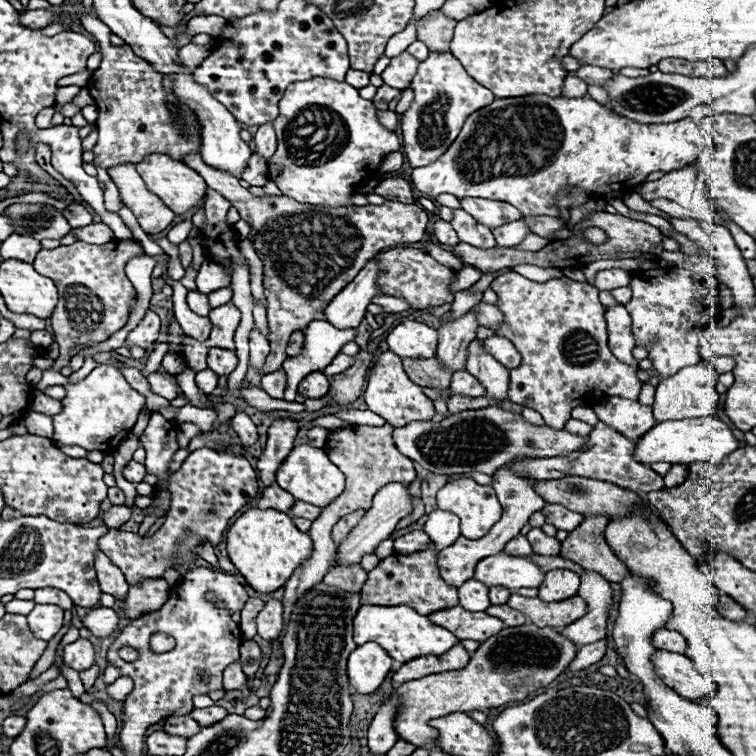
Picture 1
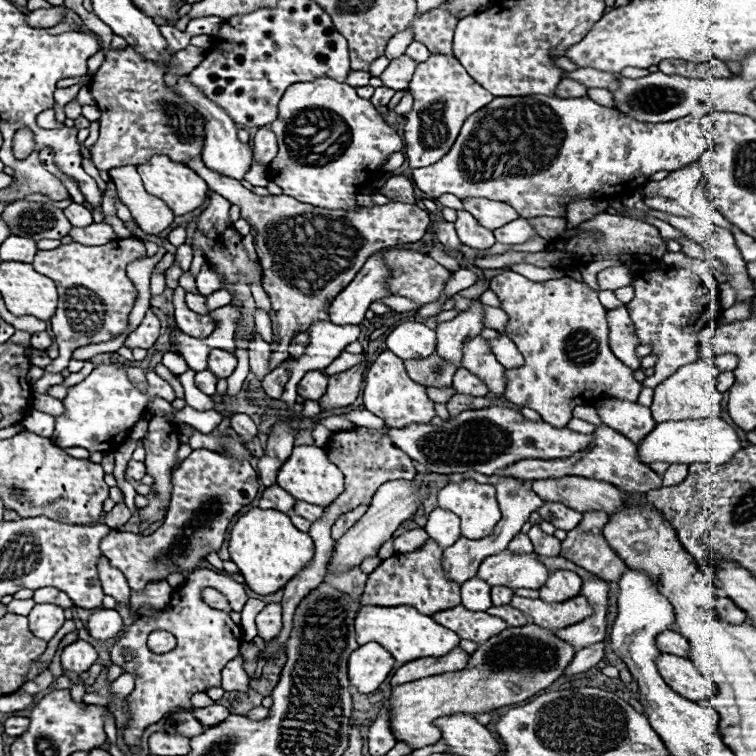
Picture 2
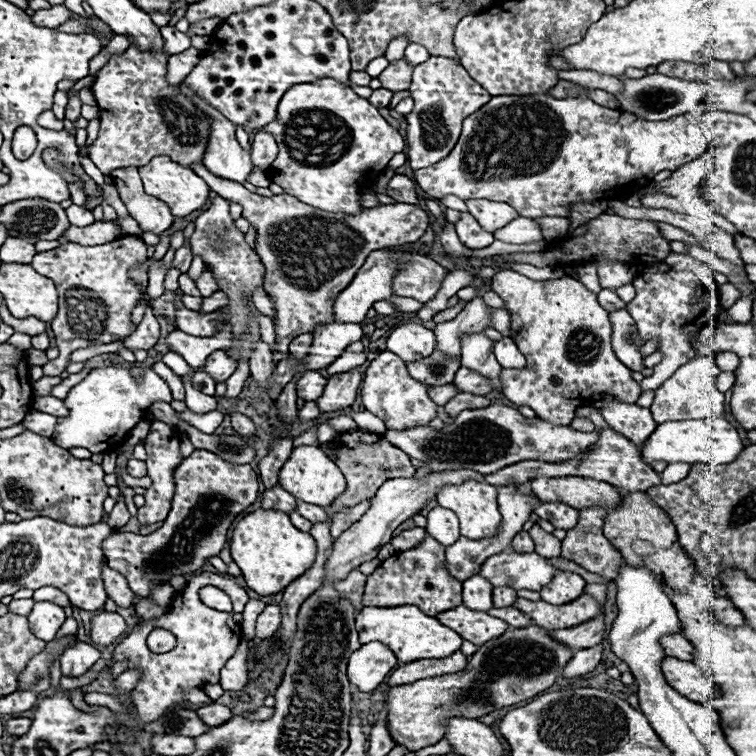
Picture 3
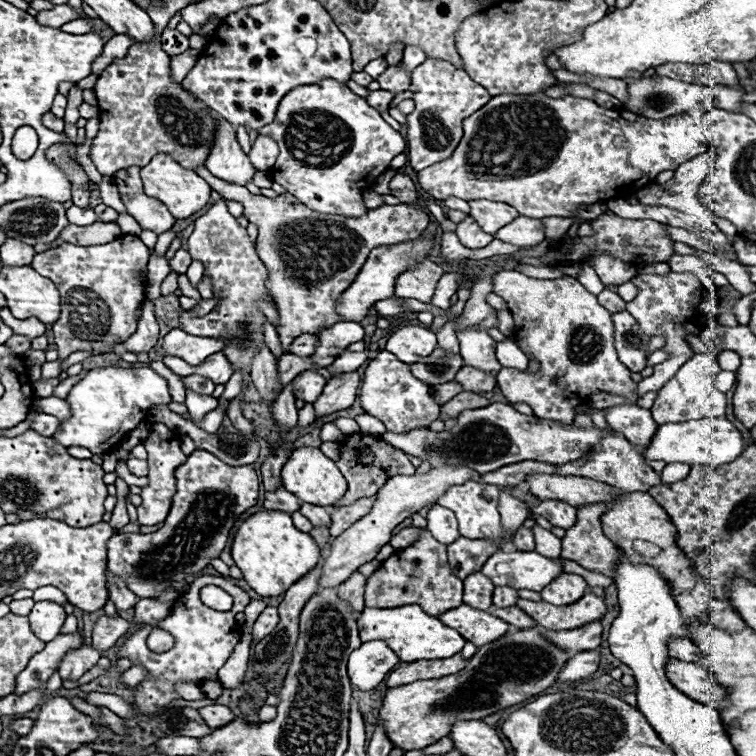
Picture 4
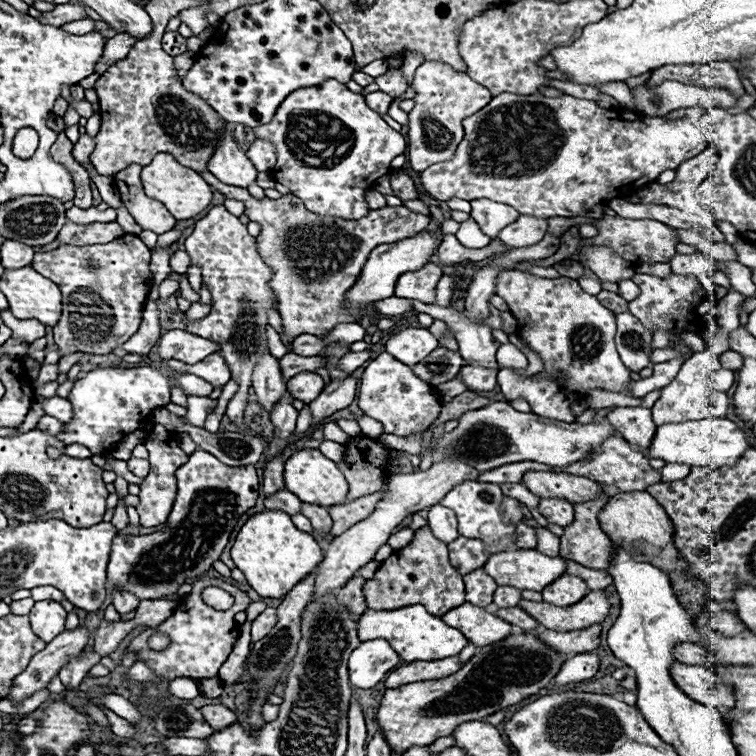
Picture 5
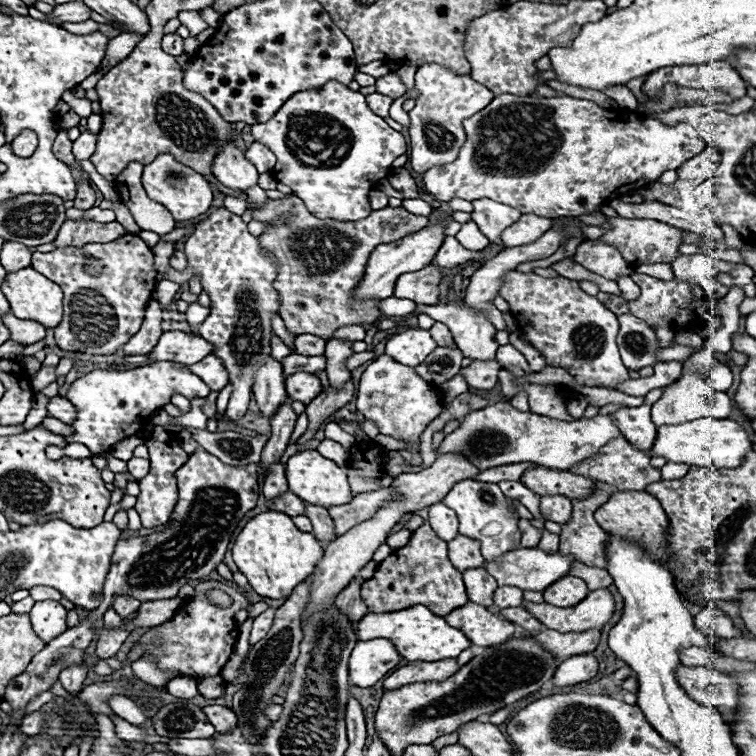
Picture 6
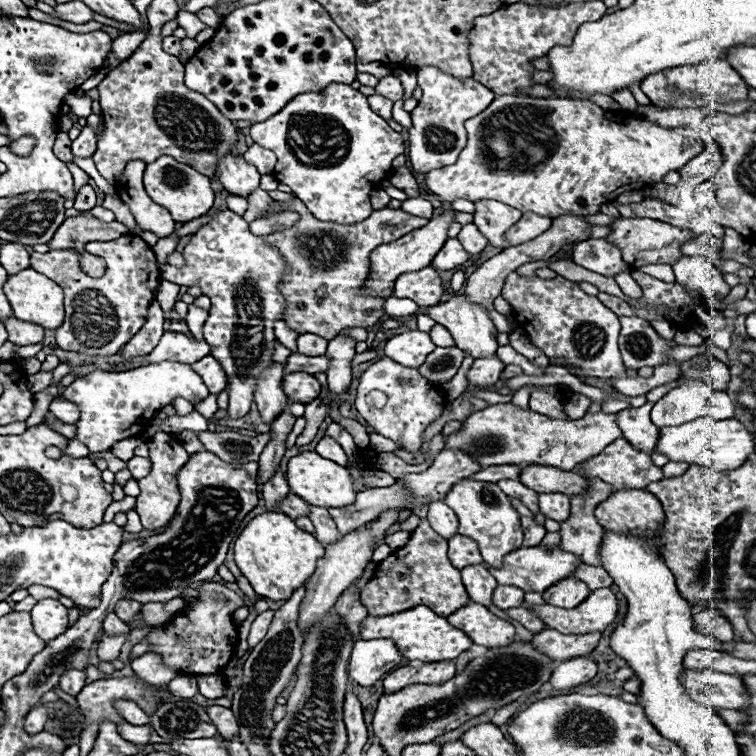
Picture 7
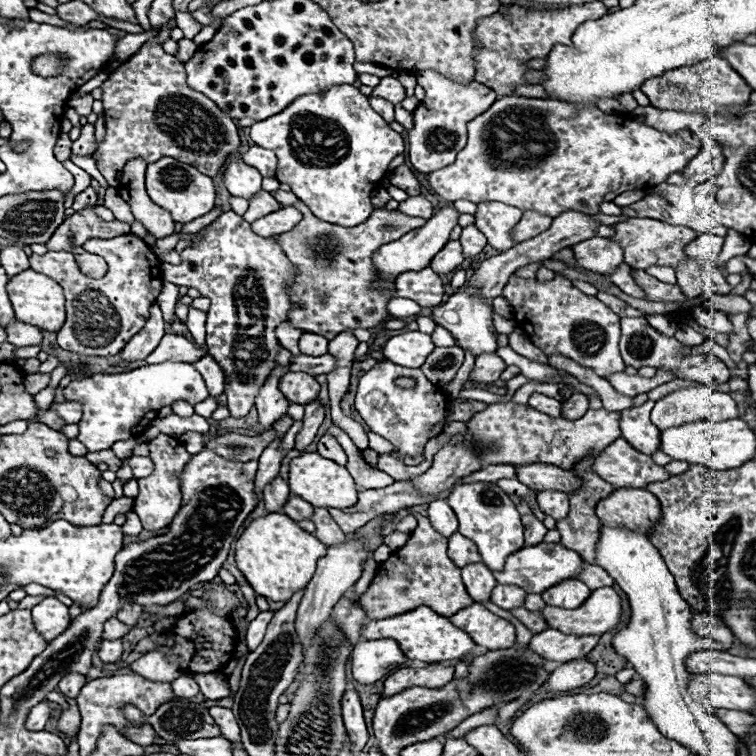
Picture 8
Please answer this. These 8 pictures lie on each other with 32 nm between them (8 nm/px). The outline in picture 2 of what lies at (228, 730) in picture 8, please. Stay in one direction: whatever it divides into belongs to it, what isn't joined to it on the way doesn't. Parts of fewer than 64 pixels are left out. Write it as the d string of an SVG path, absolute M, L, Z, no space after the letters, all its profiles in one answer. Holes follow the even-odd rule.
M212 704L212 706L208 706L208 708L194 708L192 714L194 714L194 718L200 720L202 726L220 724L222 720L226 720L226 718L230 716L230 712L228 712L224 706L220 706L220 704Z

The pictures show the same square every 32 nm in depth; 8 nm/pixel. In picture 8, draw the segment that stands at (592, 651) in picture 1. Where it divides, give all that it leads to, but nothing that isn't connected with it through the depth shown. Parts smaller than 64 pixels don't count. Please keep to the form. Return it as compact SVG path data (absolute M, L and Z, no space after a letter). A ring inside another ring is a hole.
M578 658L578 660L560 664L550 674L548 684L550 684L550 690L554 692L566 692L566 690L574 690L588 684L594 678L594 674L596 674L596 666L588 662L586 658Z

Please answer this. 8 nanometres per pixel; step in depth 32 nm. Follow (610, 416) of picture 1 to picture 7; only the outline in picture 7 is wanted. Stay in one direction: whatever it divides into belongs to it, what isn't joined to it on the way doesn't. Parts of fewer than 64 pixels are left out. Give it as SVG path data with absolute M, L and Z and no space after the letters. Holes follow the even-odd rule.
M646 402L640 408L626 408L616 414L616 422L622 430L622 436L638 450L652 454L654 444L658 442L658 428L650 422L652 404Z

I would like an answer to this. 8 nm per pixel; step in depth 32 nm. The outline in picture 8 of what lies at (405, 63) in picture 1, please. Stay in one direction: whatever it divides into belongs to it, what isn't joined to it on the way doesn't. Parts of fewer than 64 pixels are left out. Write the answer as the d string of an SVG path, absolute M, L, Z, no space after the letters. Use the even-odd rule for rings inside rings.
M386 76L380 80L380 84L374 88L372 94L382 96L382 98L390 100L392 104L396 104L396 102L404 100L404 86L394 76Z

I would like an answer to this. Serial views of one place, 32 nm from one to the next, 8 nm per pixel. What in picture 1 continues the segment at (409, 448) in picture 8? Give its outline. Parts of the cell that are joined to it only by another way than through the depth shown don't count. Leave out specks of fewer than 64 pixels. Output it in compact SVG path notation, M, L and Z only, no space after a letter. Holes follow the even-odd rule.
M384 352L374 368L370 370L370 376L368 376L368 384L366 384L366 390L364 390L364 398L366 398L366 404L372 412L376 412L378 416L382 416L388 424L392 424L394 428L398 426L404 426L412 420L430 420L436 410L434 410L434 404L428 396L424 396L422 392L422 386L414 384L404 368L402 368L402 360L394 354L394 352Z

